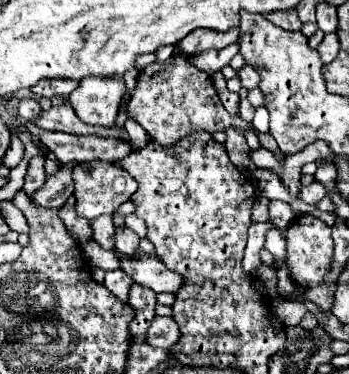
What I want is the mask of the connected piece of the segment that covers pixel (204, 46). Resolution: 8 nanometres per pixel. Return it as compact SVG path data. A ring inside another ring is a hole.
M234 27L226 32L216 32L216 30L194 30L192 34L188 34L188 38L184 38L178 46L182 48L182 52L186 52L188 56L204 52L204 50L220 50L226 48L230 44L234 44L240 37L240 28Z

